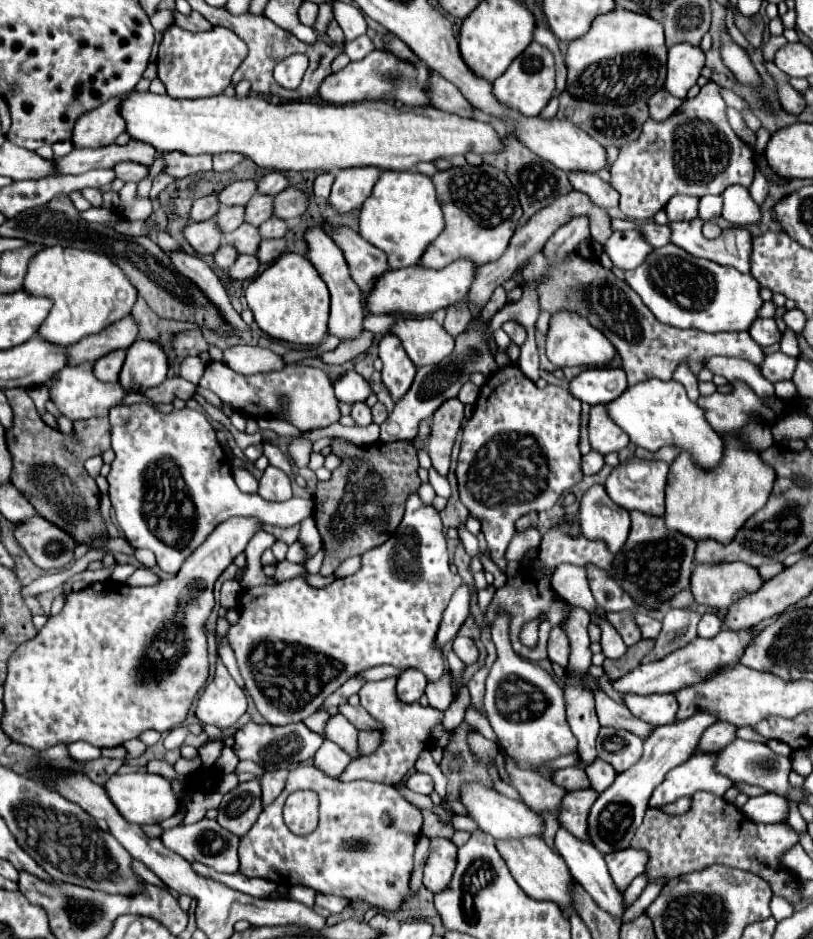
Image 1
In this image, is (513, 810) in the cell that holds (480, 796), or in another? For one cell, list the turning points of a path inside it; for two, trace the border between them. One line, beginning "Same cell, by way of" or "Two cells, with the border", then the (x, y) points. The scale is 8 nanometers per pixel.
Same cell, by way of (497, 811)

